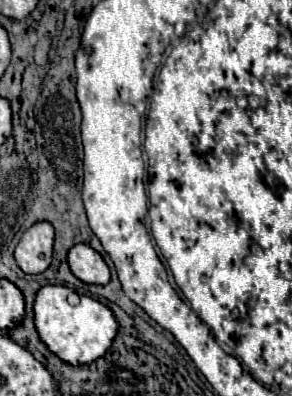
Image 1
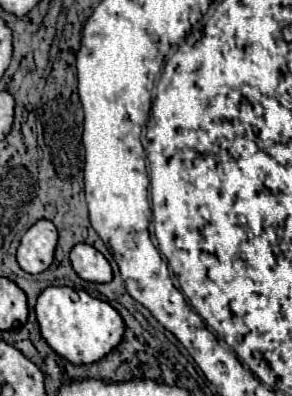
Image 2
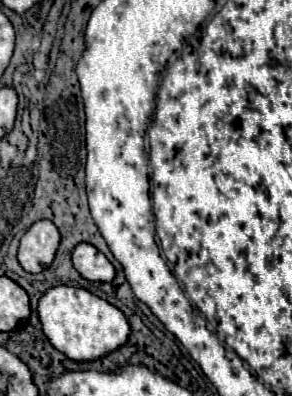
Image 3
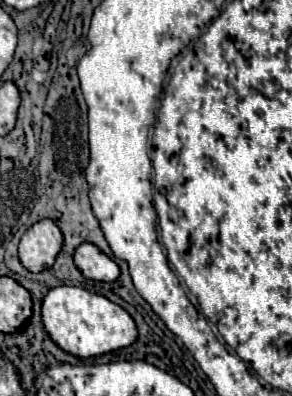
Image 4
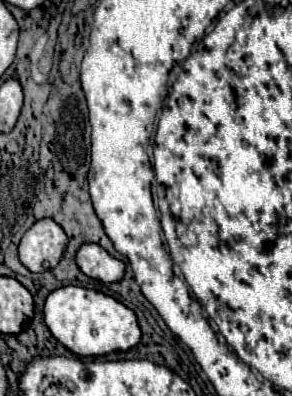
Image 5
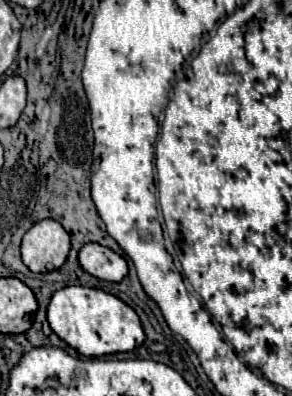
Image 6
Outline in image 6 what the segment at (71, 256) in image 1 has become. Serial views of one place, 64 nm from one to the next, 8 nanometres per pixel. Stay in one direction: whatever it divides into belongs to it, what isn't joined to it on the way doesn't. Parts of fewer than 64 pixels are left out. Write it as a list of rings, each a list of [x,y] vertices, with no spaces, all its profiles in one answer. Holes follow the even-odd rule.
[[[94,242],[82,246],[78,260],[80,260],[80,266],[88,274],[92,274],[100,280],[120,282],[128,274],[128,264],[120,254],[116,254],[114,250],[110,250],[106,246],[94,244]]]

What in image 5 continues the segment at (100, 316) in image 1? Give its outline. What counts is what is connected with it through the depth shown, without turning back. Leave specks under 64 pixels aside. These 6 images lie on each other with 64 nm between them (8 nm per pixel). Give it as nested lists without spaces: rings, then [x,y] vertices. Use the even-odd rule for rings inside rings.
[[[62,286],[48,294],[44,322],[52,336],[78,356],[102,356],[116,350],[130,350],[140,342],[136,314],[112,296],[80,286]]]

